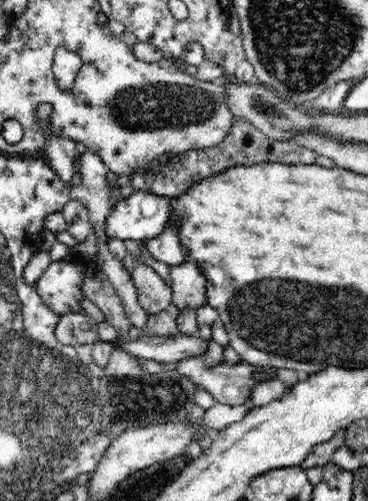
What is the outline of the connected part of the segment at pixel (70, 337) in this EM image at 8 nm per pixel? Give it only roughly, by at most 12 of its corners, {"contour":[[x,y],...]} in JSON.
{"contour":[[85,313],[60,316],[55,335],[75,347],[99,341],[98,323]]}

